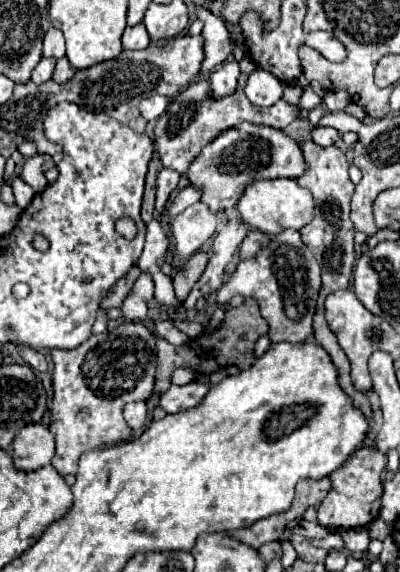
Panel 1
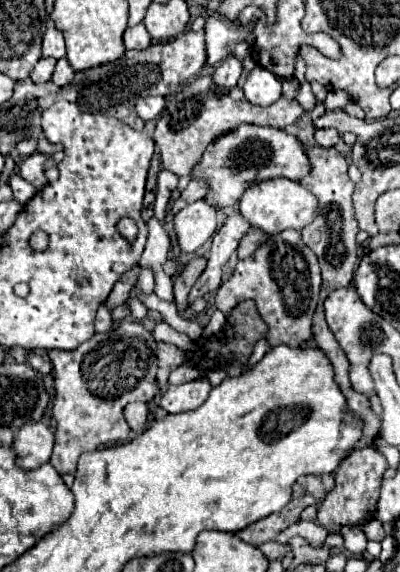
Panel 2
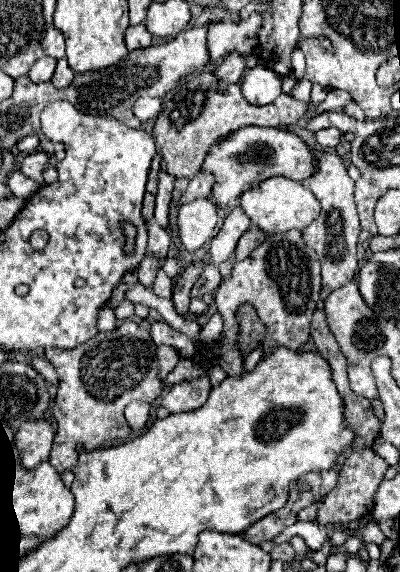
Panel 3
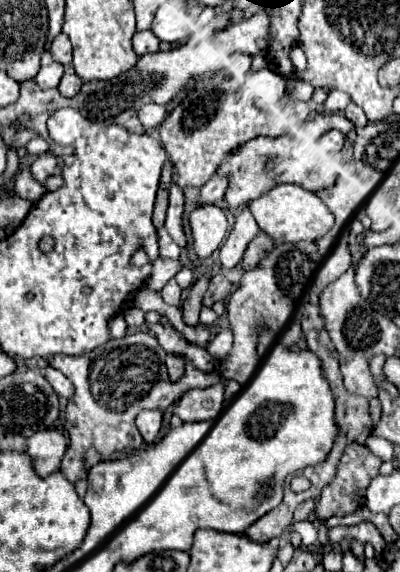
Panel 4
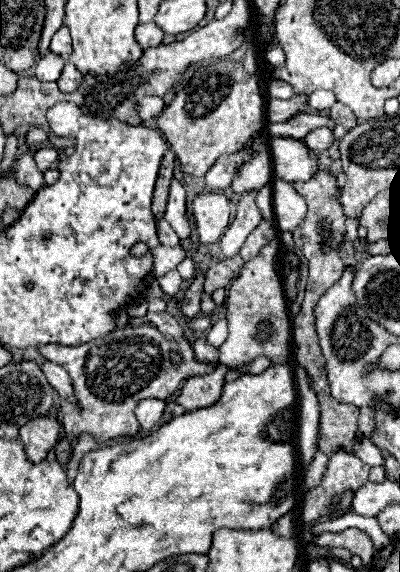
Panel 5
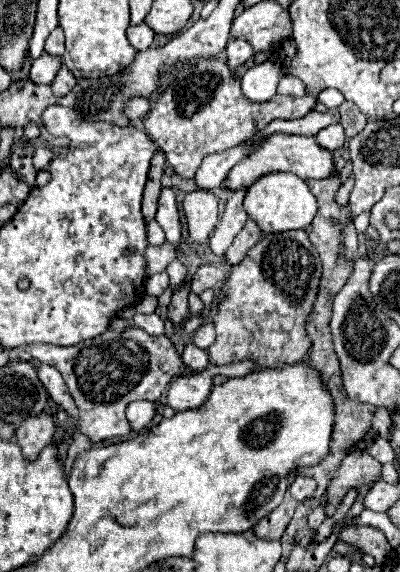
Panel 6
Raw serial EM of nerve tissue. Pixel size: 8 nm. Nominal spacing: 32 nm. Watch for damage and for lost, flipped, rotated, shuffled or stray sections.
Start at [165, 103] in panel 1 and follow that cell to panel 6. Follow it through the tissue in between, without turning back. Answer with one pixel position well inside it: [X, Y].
[137, 110]

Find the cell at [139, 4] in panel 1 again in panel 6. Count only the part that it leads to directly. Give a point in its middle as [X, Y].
[141, 1]

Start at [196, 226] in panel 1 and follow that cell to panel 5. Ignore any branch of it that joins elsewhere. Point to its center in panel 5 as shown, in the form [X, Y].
[212, 210]

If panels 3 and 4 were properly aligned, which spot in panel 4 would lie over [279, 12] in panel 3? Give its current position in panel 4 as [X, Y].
[282, 15]

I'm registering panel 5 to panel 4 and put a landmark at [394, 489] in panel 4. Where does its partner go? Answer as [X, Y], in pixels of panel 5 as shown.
[385, 495]

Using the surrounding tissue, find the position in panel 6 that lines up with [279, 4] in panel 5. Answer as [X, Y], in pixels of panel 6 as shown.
[295, 1]

